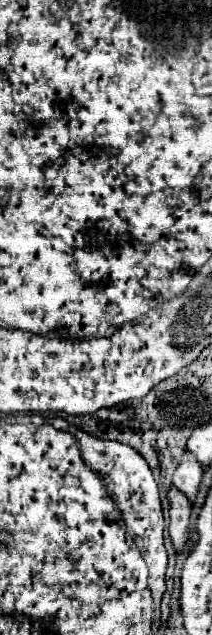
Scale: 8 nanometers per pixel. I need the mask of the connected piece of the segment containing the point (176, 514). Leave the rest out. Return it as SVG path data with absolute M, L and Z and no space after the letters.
M173 484L167 492L169 498L169 514L171 514L171 522L169 522L169 534L173 540L173 546L177 552L181 552L185 548L185 544L189 542L189 514L191 514L191 502L189 498L177 490Z

